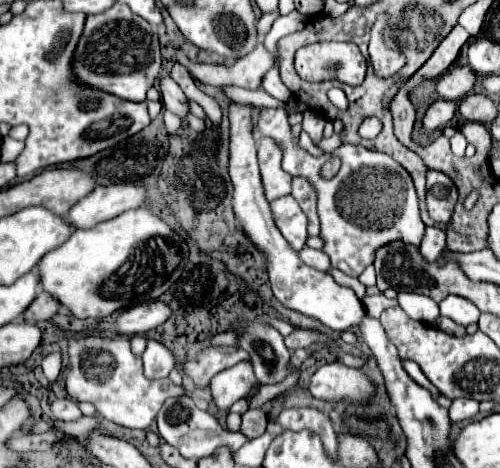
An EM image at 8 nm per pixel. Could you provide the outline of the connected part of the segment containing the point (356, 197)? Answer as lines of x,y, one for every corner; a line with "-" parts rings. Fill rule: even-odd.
258,108
258,130
264,136
274,138
284,146
282,168
292,176
306,178
318,194
318,218
320,218
320,238
324,240
322,252
328,254
330,264
348,276
360,276
366,266
374,262
376,250
388,242
402,240
420,248
424,236
424,222
420,218
418,196
414,182
396,160
384,152
368,150
364,146
342,144
334,152
322,156
312,156
304,148
292,142
288,114
282,108
-
338,156
342,160
340,172
326,180
320,176
320,168
326,160
-
376,228
376,230
374,230

